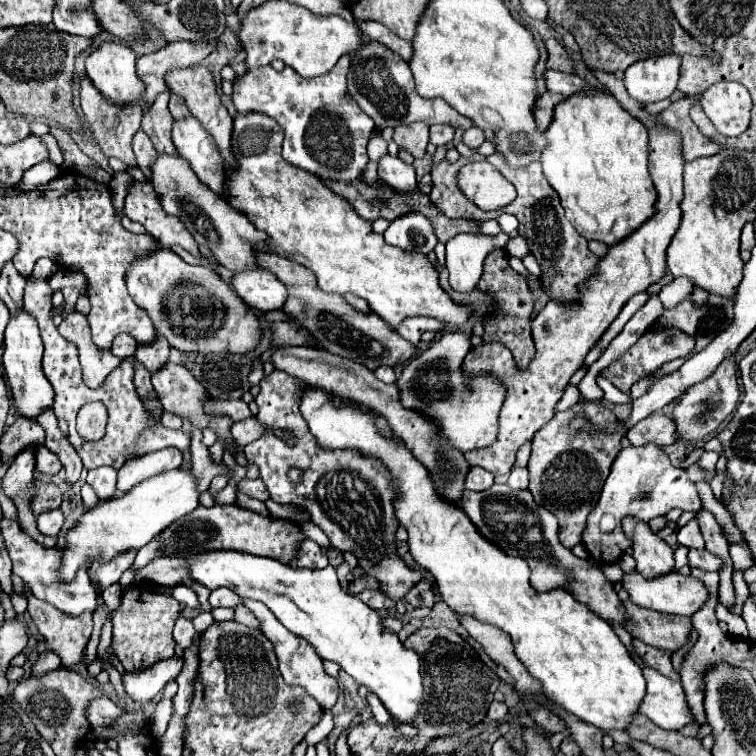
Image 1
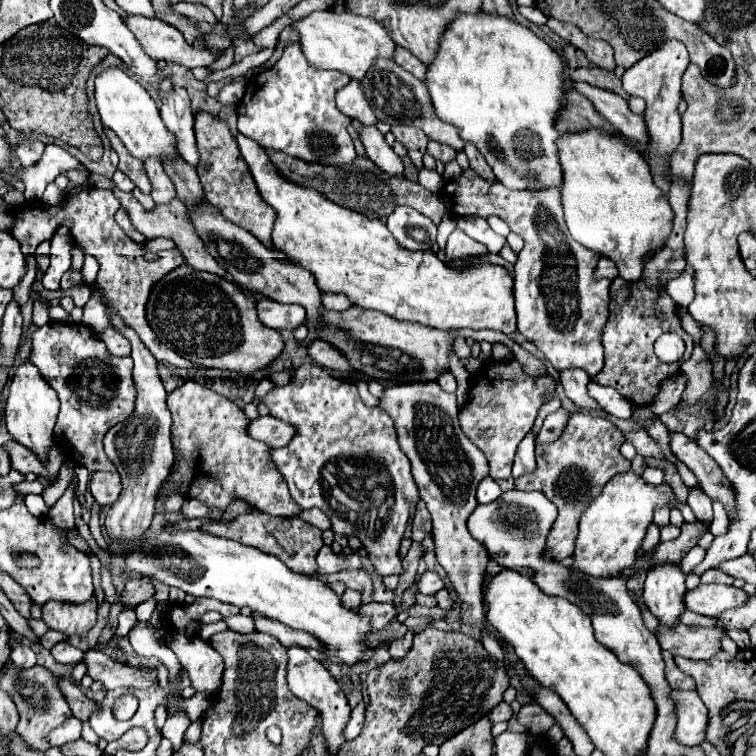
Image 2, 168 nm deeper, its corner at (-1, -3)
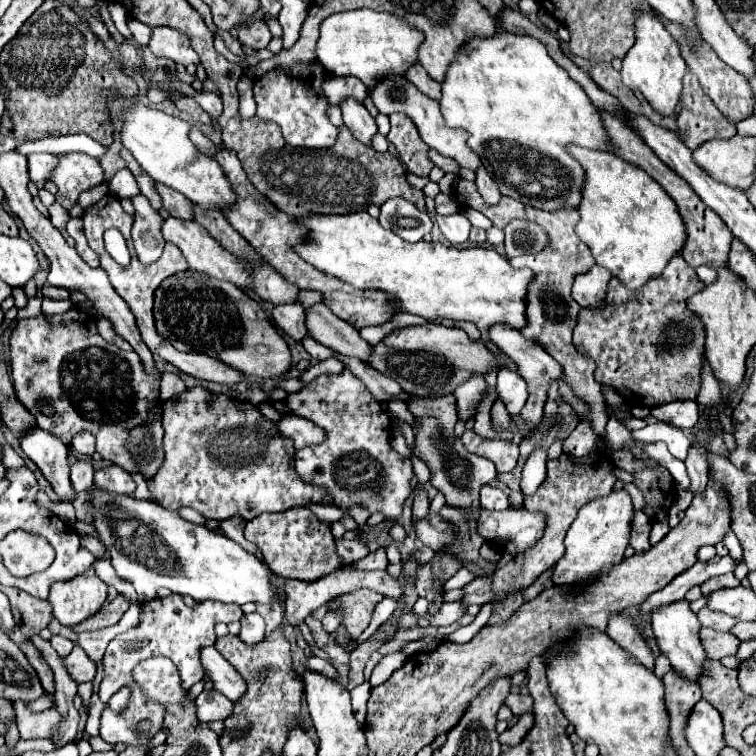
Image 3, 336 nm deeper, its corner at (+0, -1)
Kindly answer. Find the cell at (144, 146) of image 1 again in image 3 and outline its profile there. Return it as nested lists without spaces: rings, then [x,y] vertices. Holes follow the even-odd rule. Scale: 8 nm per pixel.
[[[156,185],[158,193],[162,195],[164,199],[164,207],[170,211],[172,217],[178,217],[178,219],[194,219],[194,211],[192,211],[192,203],[178,191],[174,189],[168,189],[166,185]]]

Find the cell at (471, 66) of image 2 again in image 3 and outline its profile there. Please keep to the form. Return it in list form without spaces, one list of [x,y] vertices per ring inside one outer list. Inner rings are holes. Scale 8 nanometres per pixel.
[[[498,33],[496,37],[472,39],[464,45],[442,83],[440,107],[450,127],[460,127],[470,133],[468,145],[478,153],[482,165],[498,183],[500,193],[534,209],[578,209],[584,189],[584,169],[570,153],[566,153],[570,143],[598,151],[612,151],[600,111],[592,105],[584,89],[570,79],[552,57],[548,57],[546,47],[532,37]]]

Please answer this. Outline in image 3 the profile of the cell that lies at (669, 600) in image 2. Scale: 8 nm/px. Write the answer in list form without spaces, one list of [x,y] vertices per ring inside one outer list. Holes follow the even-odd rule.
[[[676,601],[676,605],[666,605],[662,611],[656,611],[656,617],[652,619],[652,629],[654,629],[654,637],[658,643],[658,649],[668,657],[674,673],[686,681],[694,681],[698,683],[704,663],[708,661],[706,651],[700,643],[700,621],[698,617],[690,611],[688,601]]]

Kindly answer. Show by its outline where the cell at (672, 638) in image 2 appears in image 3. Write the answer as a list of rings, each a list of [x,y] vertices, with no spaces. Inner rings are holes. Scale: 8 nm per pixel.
[[[702,629],[700,631],[700,641],[708,653],[710,659],[722,659],[728,655],[736,655],[740,641],[736,641],[736,637],[732,637],[730,633],[720,633],[714,629]]]

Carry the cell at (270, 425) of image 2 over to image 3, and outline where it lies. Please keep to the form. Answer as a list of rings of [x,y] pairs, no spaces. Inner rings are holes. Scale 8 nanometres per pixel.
[[[286,413],[282,415],[282,419],[278,421],[278,429],[284,433],[284,437],[294,439],[296,449],[304,449],[304,447],[312,447],[312,445],[320,445],[322,441],[326,441],[326,431],[320,429],[318,425],[314,425],[312,421]]]

